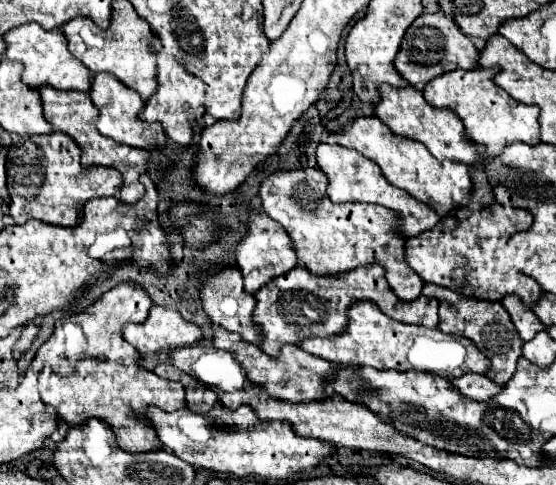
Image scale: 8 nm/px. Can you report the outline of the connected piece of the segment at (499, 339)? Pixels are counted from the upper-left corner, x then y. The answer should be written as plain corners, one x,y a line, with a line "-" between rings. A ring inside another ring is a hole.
425,283
423,293
431,295
439,301
439,329
449,335
469,337
491,361
491,369
485,375
489,379
493,379
495,383
501,383
501,385
507,383
511,379
511,375
515,373
515,365
517,365
517,359
521,357
523,341
521,341
509,313
505,311
505,307
499,301
491,303
491,301
475,299
475,297
465,297
451,289
445,289
439,285
429,285
429,283

